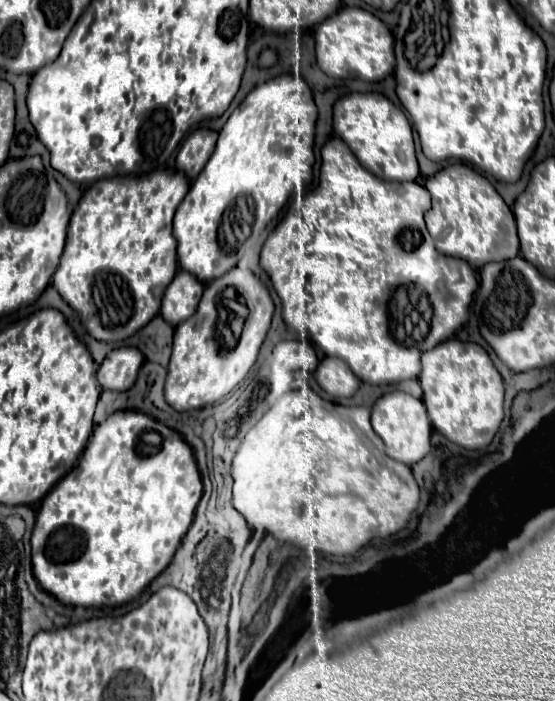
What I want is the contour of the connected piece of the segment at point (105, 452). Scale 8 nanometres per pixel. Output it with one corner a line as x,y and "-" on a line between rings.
116,411
112,413
104,423
96,425
88,447
84,449
78,465
44,497
38,517
36,517
36,527
32,531
32,569
34,569
34,577
36,581
42,585
42,589
46,593
50,593
52,597
56,597
62,605
74,605
74,607
116,607
122,603
132,601
134,597
138,597
144,587
150,585
152,579
156,579
170,563
170,559
174,557
176,547
180,545
182,537
186,535
192,519
194,519
194,511
196,505
202,497
202,481
200,481
200,473
192,455
192,449
188,447
188,443
172,429
168,429
166,425
158,423
156,419
138,413
138,411

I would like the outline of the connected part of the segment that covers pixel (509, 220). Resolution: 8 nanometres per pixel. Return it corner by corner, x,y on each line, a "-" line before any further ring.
450,165
424,185
432,197
432,209
426,213
428,231
442,255
458,257
480,271
486,263
514,259
518,255
516,221
498,191
476,171
466,165

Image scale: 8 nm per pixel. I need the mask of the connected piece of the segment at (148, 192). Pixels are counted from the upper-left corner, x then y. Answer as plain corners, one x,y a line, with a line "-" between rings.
154,171
142,177
100,179
90,185
90,189
76,205
68,225
66,247
60,257
58,271
52,277
52,285
80,315
82,325
94,339
104,343
124,341
158,315
164,291
172,283
178,267
172,219
188,189
190,183
184,173

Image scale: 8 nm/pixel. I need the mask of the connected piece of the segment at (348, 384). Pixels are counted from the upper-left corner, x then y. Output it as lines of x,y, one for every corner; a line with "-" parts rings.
326,357
320,361
316,369
318,385
332,397
352,397
360,387
358,377
342,363
342,359

